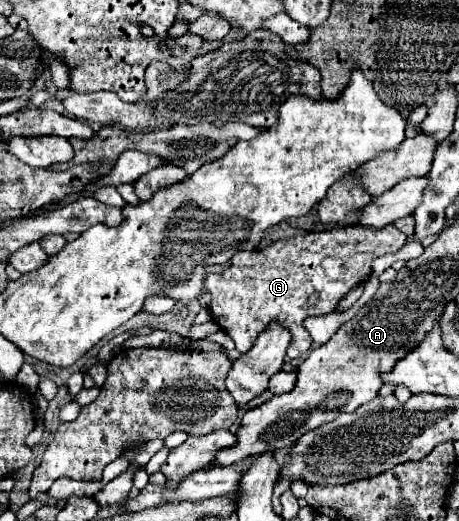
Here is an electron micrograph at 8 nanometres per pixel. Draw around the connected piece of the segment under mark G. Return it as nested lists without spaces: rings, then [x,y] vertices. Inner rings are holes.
[[[351,225],[281,239],[263,251],[239,251],[223,273],[207,275],[205,279],[211,293],[211,315],[215,323],[231,335],[239,353],[249,351],[259,331],[263,331],[269,321],[277,319],[293,337],[287,357],[301,359],[313,343],[303,327],[303,319],[331,313],[351,287],[369,279],[373,259],[397,253],[405,241],[407,237],[395,225],[383,229]],[[313,293],[319,293],[319,303],[309,307],[307,297]]]

